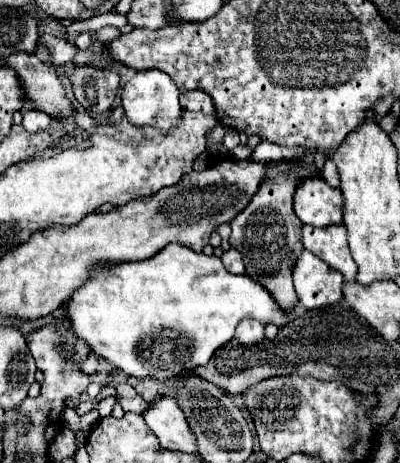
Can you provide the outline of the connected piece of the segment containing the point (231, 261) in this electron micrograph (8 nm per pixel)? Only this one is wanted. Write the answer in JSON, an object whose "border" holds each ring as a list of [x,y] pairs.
{"border":[[[236,249],[224,251],[222,263],[224,263],[224,267],[226,267],[230,273],[236,273],[236,275],[242,275],[242,273],[244,273],[244,259],[242,259],[240,251],[236,251]]]}

